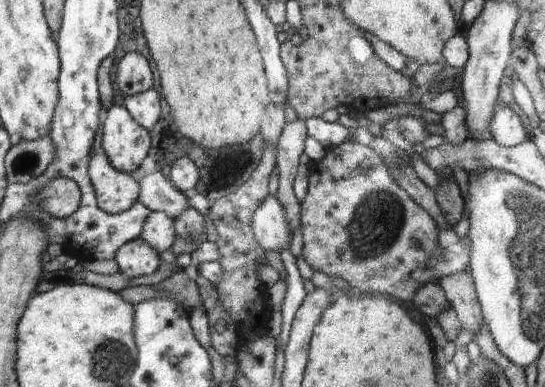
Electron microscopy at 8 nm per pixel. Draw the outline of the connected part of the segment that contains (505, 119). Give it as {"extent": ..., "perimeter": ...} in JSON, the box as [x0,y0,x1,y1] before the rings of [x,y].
{"extent":[488,105,527,147],"perimeter":[[[507,105],[494,112],[488,130],[493,135],[493,140],[504,147],[519,145],[527,138],[527,132],[525,132],[519,116]]]}

